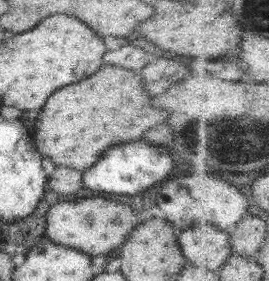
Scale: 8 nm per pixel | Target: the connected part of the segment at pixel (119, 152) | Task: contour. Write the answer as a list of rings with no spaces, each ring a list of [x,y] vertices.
[[[128,142],[108,148],[102,158],[82,172],[82,184],[88,190],[108,192],[108,194],[138,194],[144,188],[150,188],[154,182],[160,182],[168,170],[172,170],[172,160],[162,146],[150,146],[146,142]]]

